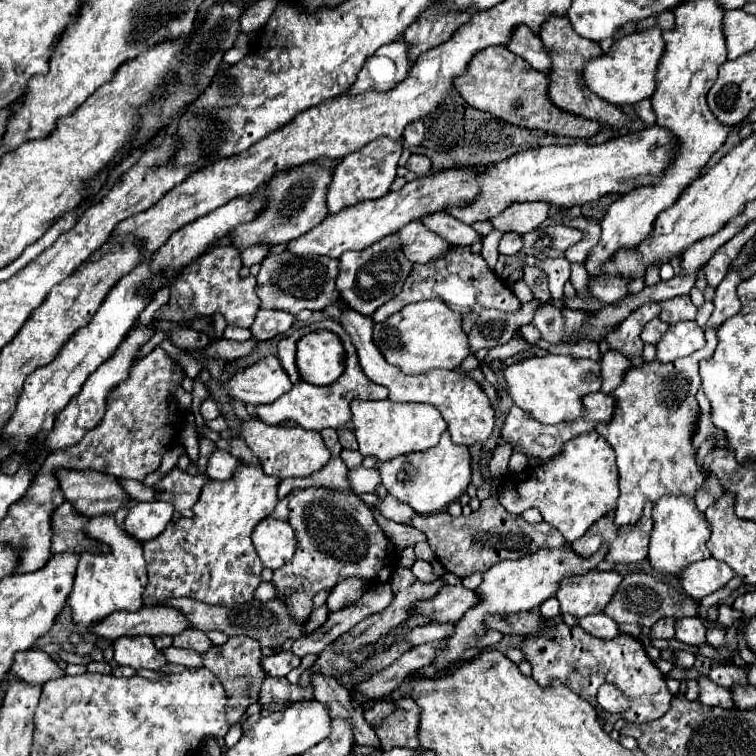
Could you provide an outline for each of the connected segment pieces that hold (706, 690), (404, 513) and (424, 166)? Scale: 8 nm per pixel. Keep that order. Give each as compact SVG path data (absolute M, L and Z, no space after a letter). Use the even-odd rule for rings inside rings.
M701 677L699 681L699 697L697 701L703 705L719 705L723 709L731 709L733 701L731 701L731 693L729 689L721 689L717 683L713 683L709 677Z
M387 495L385 499L381 499L381 501L375 505L375 509L377 509L385 519L395 521L395 523L403 523L403 525L407 525L407 523L411 521L411 517L415 515L409 505L401 503L401 501L395 499L393 495Z
M411 155L409 161L407 161L407 169L417 173L417 175L427 175L431 171L431 163L423 155Z

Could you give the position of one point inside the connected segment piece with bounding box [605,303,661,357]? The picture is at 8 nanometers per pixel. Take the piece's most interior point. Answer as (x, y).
(625, 339)

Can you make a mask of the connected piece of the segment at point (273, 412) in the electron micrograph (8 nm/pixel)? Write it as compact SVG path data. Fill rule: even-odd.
M323 319L323 321L317 321L317 323L309 323L305 325L303 329L329 329L333 333L339 335L343 347L345 347L345 353L347 353L347 363L345 363L345 371L343 375L333 383L333 385L327 385L327 387L315 387L311 383L305 383L305 381L297 381L289 393L281 395L277 401L273 401L271 405L257 405L255 411L259 415L259 419L267 425L279 425L283 421L295 421L297 425L301 425L303 429L313 429L313 431L323 431L325 427L331 427L331 429L343 429L347 425L347 421L351 419L351 411L349 411L349 403L353 399L387 399L387 391L385 387L381 385L375 385L373 381L369 381L365 377L365 373L361 371L359 363L357 363L357 353L355 353L355 347L351 343L351 337L345 335L345 331L341 329L341 325L333 319Z

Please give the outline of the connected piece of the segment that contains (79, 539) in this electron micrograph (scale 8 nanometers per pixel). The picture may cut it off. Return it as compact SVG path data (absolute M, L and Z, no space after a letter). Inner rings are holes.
M63 501L51 515L51 529L53 529L53 545L51 553L95 553L99 543L83 533L83 525L87 517L81 517L73 511L69 501Z

